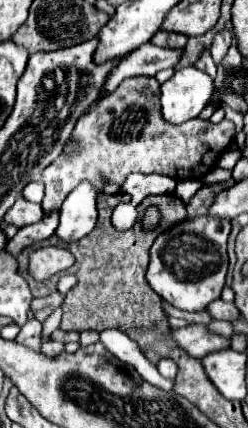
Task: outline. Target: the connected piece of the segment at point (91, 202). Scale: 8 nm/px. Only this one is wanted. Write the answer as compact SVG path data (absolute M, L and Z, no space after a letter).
M81 182L59 210L59 228L55 236L61 242L77 242L87 236L97 222L97 192L91 184Z

